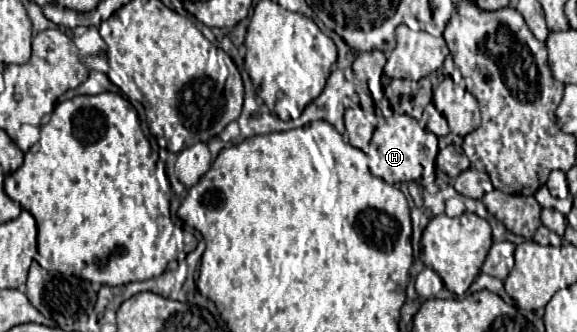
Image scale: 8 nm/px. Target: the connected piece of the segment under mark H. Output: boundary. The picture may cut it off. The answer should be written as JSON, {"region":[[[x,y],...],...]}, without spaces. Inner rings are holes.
{"region":[[[392,115],[384,119],[372,135],[370,151],[368,151],[368,157],[370,157],[368,167],[374,177],[380,177],[390,185],[404,183],[404,181],[416,181],[416,179],[434,174],[437,154],[438,137],[434,133],[424,131],[418,121],[412,117]]]}

